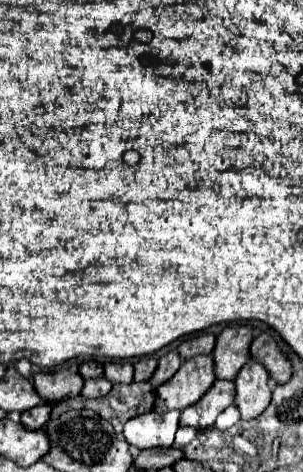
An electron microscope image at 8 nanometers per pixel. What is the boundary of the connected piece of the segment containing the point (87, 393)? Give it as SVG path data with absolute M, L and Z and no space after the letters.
M96 377L96 379L86 379L82 395L90 399L98 399L102 395L108 395L112 389L112 383L106 377Z

